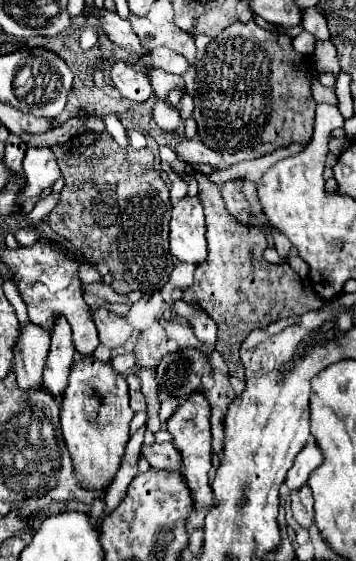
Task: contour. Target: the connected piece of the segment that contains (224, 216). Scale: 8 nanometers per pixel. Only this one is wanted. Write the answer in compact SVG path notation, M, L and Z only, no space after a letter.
M196 171L200 203L206 215L206 239L208 259L194 271L194 283L184 291L184 301L196 301L218 325L216 351L224 357L228 373L244 379L244 367L238 357L242 341L254 329L264 329L276 319L302 315L312 309L320 309L324 301L318 299L316 291L302 287L298 273L288 263L272 265L262 259L266 249L266 237L260 227L240 225L224 207L220 185L212 183L204 173Z

